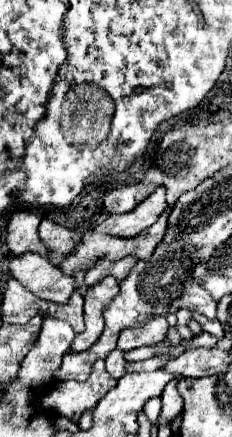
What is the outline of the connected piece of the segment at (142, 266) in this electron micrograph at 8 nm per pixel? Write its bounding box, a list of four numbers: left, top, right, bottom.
[54,244,216,382]

